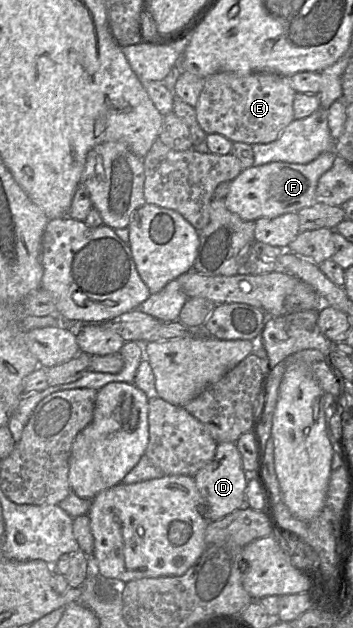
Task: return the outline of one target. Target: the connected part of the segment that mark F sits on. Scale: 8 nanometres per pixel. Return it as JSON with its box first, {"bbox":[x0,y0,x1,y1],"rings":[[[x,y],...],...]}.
{"bbox":[224,151,336,221],"rings":[[[335,151],[320,154],[307,164],[271,162],[243,169],[231,181],[230,191],[224,198],[226,208],[245,221],[276,218],[286,213],[298,212],[316,202],[316,187],[320,177],[329,170],[336,157]]]}

